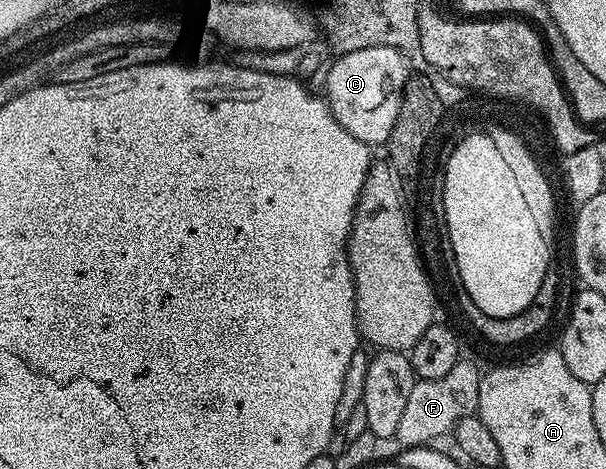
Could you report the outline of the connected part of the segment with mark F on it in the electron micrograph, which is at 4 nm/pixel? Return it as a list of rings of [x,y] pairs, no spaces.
[[[459,360],[452,372],[440,376],[440,380],[415,381],[412,392],[408,392],[404,412],[400,415],[397,441],[402,441],[408,448],[415,448],[437,443],[437,438],[445,434],[447,437],[460,420],[471,417],[477,411],[481,383],[480,370],[466,360]]]

